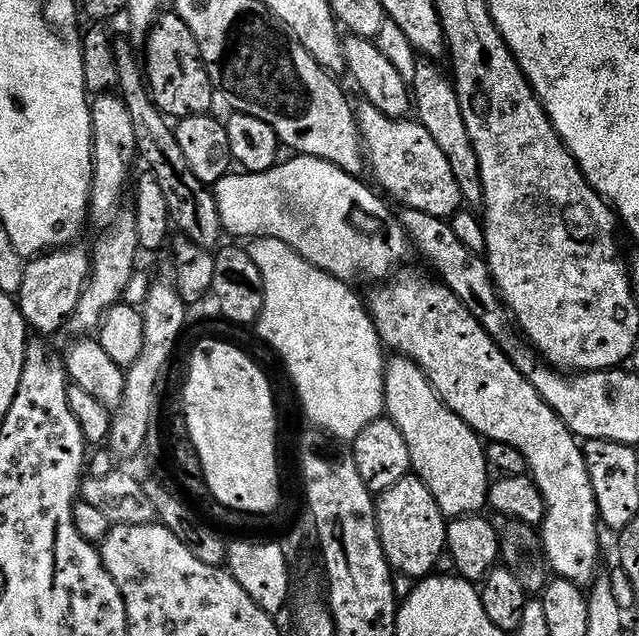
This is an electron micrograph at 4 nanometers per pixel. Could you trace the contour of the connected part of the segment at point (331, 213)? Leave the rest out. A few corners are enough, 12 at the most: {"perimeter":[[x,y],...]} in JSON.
{"perimeter":[[297,160],[211,191],[224,233],[275,238],[336,280],[381,280],[402,222]]}

